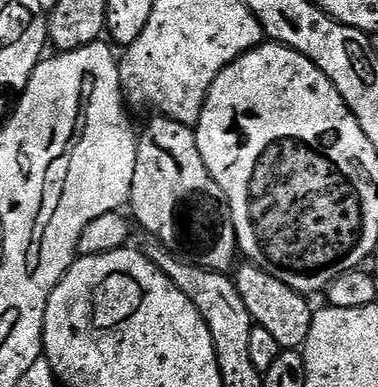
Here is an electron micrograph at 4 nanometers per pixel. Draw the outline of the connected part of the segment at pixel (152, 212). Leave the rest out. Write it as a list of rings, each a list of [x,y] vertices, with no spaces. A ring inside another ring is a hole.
[[[154,114],[151,117],[146,129],[137,137],[136,170],[132,174],[129,211],[134,211],[133,219],[136,224],[138,219],[139,226],[150,235],[151,241],[161,244],[179,260],[213,272],[229,273],[235,267],[234,259],[239,259],[240,256],[230,213],[230,199],[226,197],[224,190],[220,190],[212,174],[208,174],[204,158],[200,158],[200,150],[194,137],[195,129],[167,116]]]

